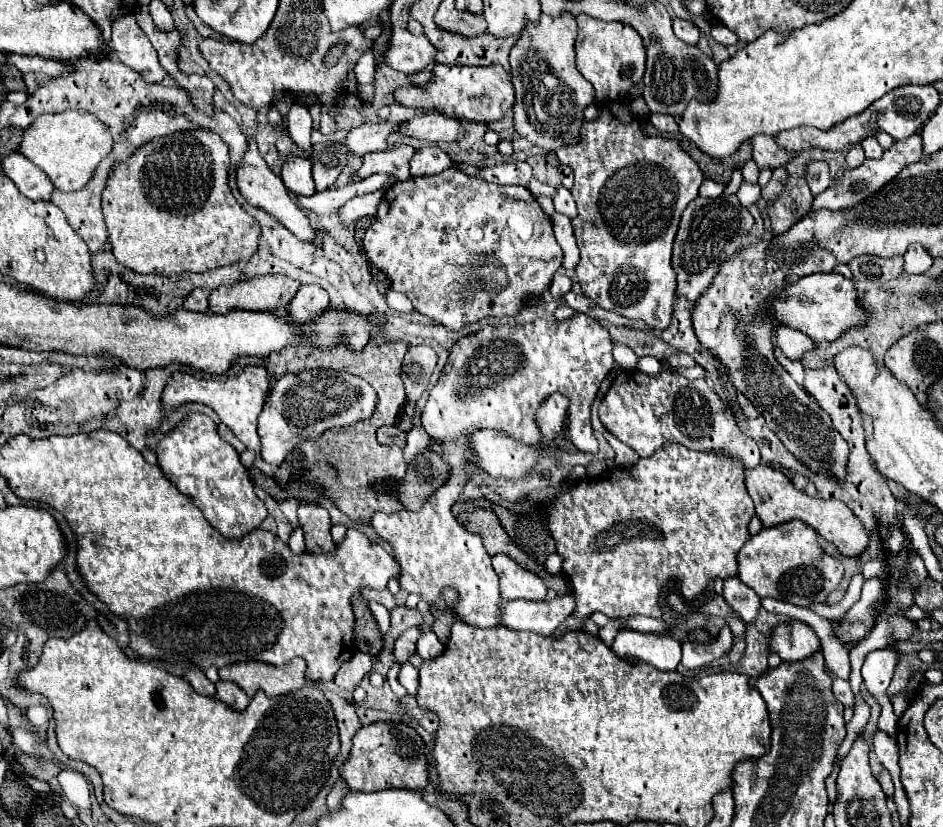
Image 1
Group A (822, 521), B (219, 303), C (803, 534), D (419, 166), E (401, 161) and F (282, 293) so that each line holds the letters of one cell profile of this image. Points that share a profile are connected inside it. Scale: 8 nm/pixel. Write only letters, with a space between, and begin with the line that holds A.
A
B F
C
D
E

